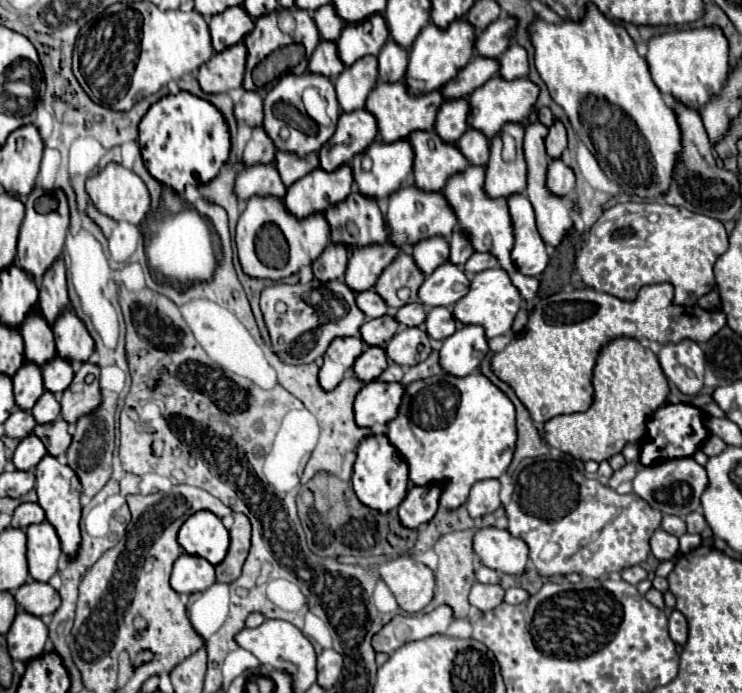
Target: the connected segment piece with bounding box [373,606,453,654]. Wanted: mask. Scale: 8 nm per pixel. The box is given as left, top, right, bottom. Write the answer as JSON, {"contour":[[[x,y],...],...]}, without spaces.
{"contour":[[[439,606],[429,614],[415,616],[395,616],[383,630],[373,638],[373,648],[377,652],[395,652],[407,642],[423,640],[433,634],[443,634],[447,626],[453,622],[453,614],[449,606]]]}

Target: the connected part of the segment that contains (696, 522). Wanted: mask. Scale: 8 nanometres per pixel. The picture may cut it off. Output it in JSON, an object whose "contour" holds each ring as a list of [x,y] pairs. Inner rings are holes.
{"contour":[[[691,512],[691,514],[685,518],[685,524],[687,524],[687,532],[689,532],[689,534],[701,534],[701,530],[707,526],[703,514],[699,514],[699,512]]]}

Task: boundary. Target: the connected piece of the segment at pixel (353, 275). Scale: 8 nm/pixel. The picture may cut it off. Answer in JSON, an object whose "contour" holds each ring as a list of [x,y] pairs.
{"contour":[[[385,242],[381,246],[365,246],[361,250],[351,250],[345,272],[345,284],[349,286],[349,290],[353,292],[371,290],[379,274],[391,264],[395,254],[397,248],[391,242]]]}

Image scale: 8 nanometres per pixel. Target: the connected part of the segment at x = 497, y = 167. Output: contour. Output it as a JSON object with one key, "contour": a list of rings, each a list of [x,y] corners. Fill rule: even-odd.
{"contour":[[[505,124],[503,134],[511,134],[517,142],[517,158],[513,162],[505,162],[501,158],[501,136],[497,134],[491,140],[489,162],[485,166],[485,194],[489,198],[507,198],[513,194],[523,194],[527,168],[521,154],[521,138],[523,126],[521,124]]]}

